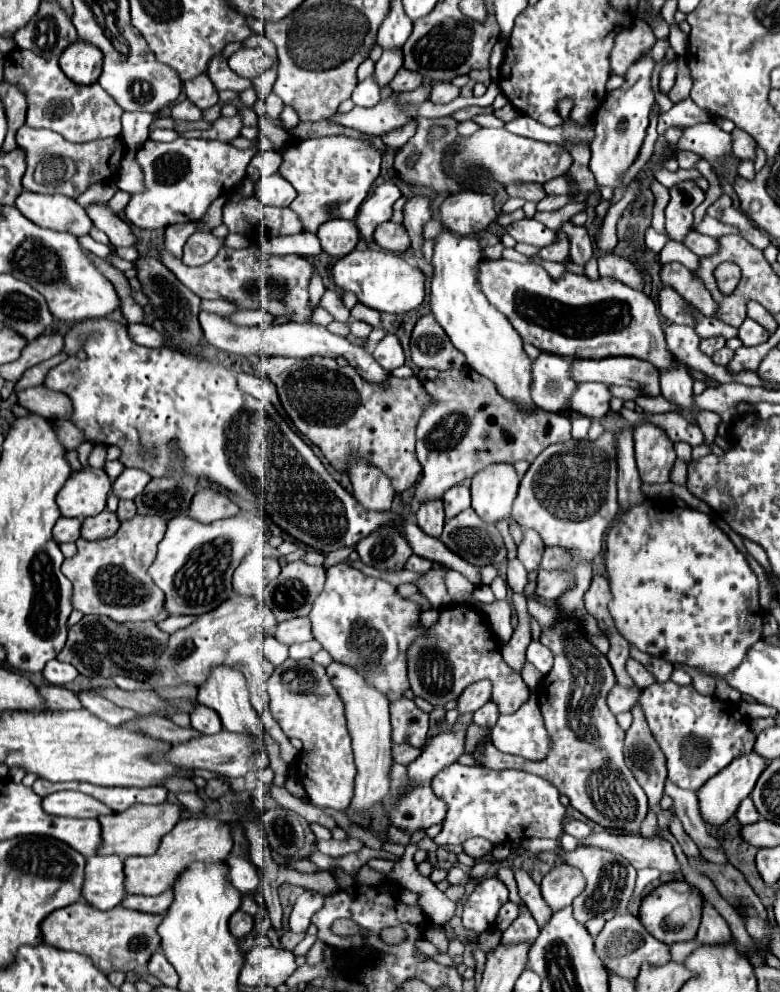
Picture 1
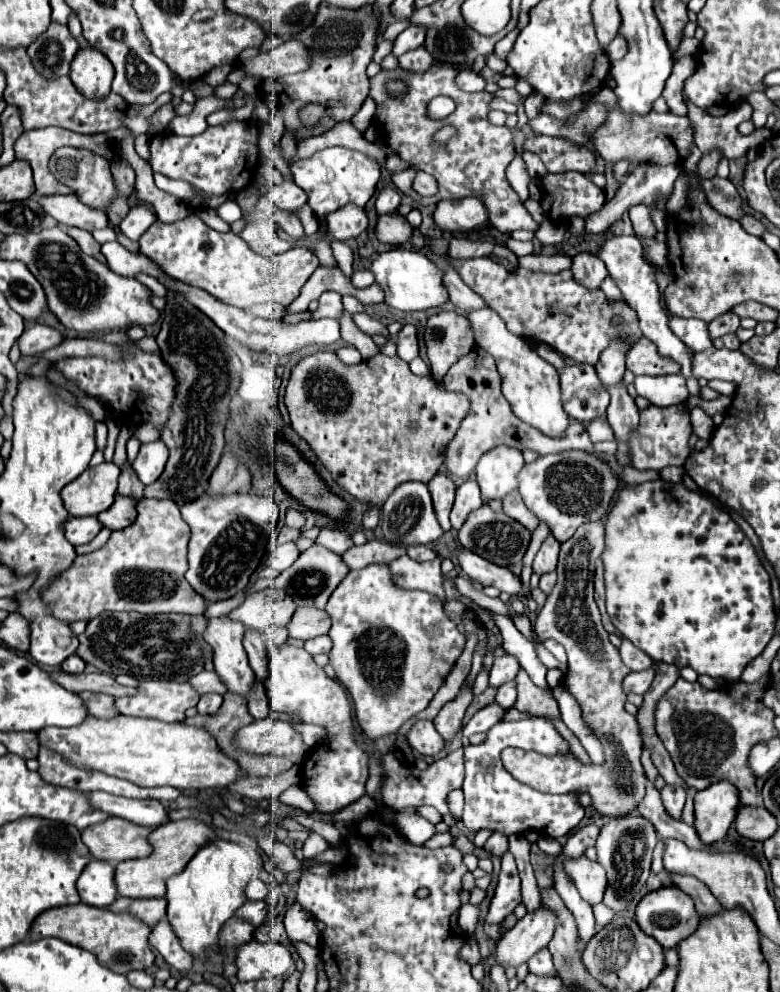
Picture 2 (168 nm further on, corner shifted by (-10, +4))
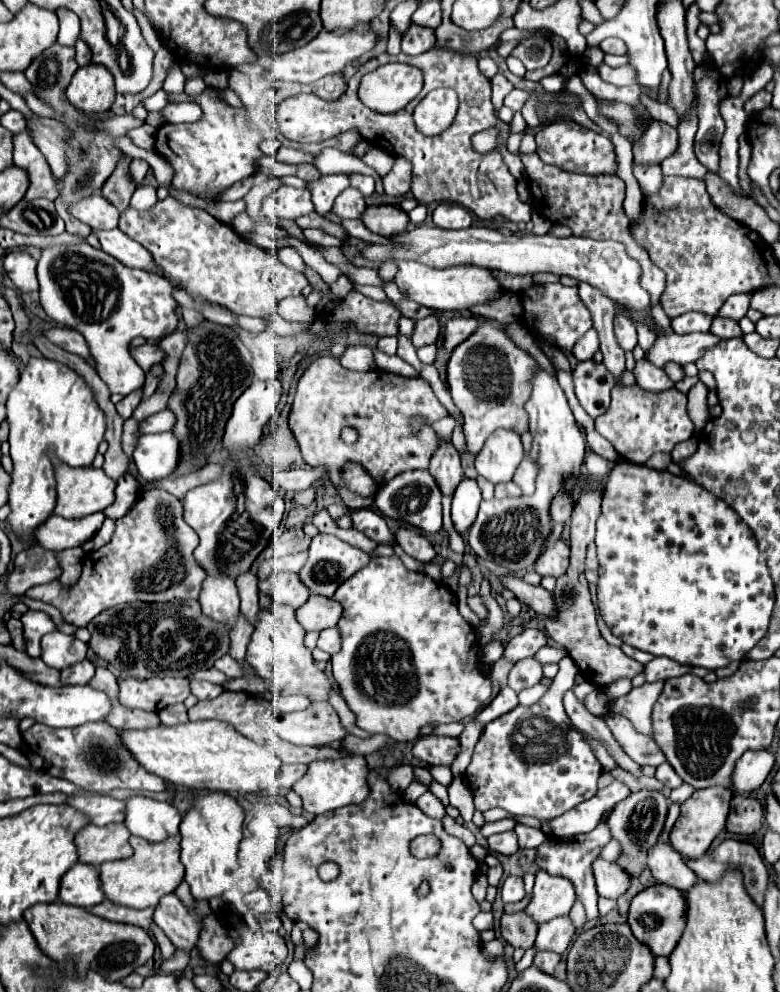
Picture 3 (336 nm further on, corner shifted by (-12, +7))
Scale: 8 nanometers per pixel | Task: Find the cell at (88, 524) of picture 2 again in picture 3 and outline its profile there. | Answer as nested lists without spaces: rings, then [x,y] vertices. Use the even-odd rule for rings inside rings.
[[[103,512],[89,514],[83,518],[61,518],[51,514],[41,528],[37,528],[37,544],[47,550],[59,552],[73,546],[83,546],[87,540],[95,536],[105,520]]]

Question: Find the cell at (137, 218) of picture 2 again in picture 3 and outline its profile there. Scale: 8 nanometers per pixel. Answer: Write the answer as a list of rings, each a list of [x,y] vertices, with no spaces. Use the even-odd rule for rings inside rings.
[[[137,186],[133,198],[131,198],[131,208],[137,212],[147,212],[157,204],[157,194],[153,186]]]

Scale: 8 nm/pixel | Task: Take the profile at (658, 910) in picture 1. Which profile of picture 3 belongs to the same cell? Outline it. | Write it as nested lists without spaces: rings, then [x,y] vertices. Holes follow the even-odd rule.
[[[655,884],[651,888],[645,888],[643,892],[639,892],[633,900],[631,900],[631,908],[629,908],[629,926],[633,930],[633,934],[637,936],[637,940],[649,944],[649,948],[653,948],[655,956],[669,956],[681,934],[685,928],[685,914],[687,914],[687,898],[685,894],[681,894],[677,888],[673,886],[663,886],[663,884]]]

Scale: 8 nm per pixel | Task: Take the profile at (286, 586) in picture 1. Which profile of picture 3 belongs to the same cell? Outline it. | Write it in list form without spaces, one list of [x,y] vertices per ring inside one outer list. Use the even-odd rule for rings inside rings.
[[[317,534],[313,540],[311,540],[311,546],[309,546],[309,558],[305,562],[305,566],[301,568],[299,572],[299,578],[301,582],[309,588],[311,594],[317,594],[317,596],[325,596],[325,598],[331,598],[335,594],[335,590],[347,580],[351,578],[357,570],[361,570],[371,558],[367,556],[367,552],[339,540],[337,536],[331,536],[331,534]]]

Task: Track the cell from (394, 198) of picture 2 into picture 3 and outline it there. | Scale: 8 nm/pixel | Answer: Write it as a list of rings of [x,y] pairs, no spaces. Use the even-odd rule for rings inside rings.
[[[395,158],[391,172],[383,176],[383,186],[387,196],[403,196],[409,192],[409,180],[411,180],[412,164],[405,158]]]

